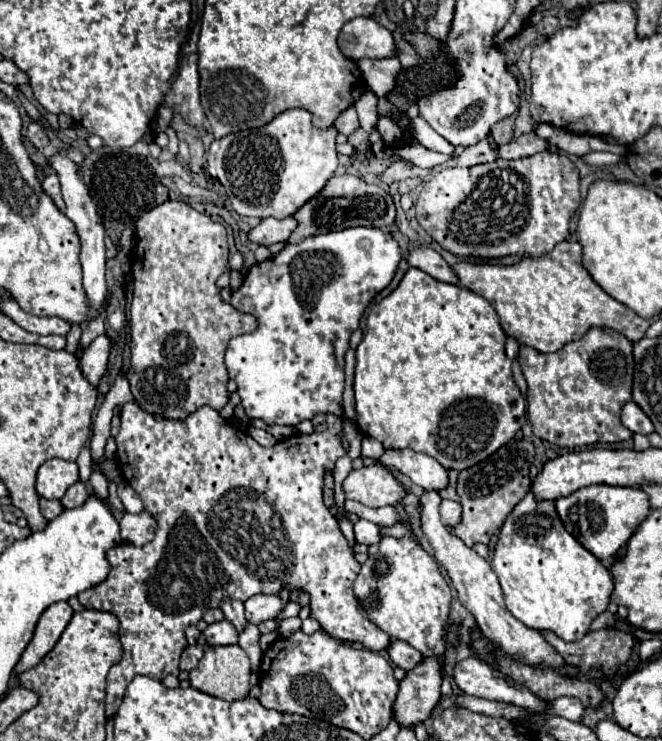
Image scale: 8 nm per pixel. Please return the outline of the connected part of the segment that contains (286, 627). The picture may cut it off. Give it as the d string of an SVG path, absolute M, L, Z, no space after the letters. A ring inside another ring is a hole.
M297 616L293 618L286 618L279 624L279 637L286 638L301 628L302 620Z

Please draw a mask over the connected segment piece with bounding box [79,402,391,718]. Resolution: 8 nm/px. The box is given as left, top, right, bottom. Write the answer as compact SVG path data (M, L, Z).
M135 402L121 406L121 426L115 436L117 464L123 478L141 496L145 510L157 520L157 532L145 546L133 550L125 550L125 546L111 548L107 552L111 564L109 576L79 594L79 602L85 608L113 612L121 622L123 658L107 676L105 704L109 718L115 716L129 682L137 674L147 674L153 680L179 674L179 658L187 648L185 628L197 624L205 610L217 608L227 596L245 602L255 594L279 594L281 588L305 590L311 596L311 618L319 620L327 634L347 642L361 642L373 652L389 646L391 638L361 614L359 602L353 596L359 562L341 534L337 518L323 504L325 474L333 472L335 462L347 454L339 434L341 418L327 414L327 428L323 432L295 432L291 438L263 448L245 430L233 428L209 406L199 408L179 422L157 420Z

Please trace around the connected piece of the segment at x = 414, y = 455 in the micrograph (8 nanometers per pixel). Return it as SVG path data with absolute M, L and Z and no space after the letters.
M385 450L379 458L383 466L393 466L405 476L409 476L417 486L425 490L445 490L449 486L447 468L443 468L435 458L419 454L413 450Z

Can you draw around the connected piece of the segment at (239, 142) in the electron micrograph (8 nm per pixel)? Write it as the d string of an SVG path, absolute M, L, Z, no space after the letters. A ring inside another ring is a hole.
M293 108L287 110L279 116L275 116L269 124L257 130L243 130L235 134L227 134L219 140L213 140L207 152L207 170L209 174L223 184L227 198L233 204L233 210L241 216L253 216L253 218L287 218L293 216L309 198L315 198L323 188L329 178L335 176L335 170L339 166L337 158L337 142L335 142L337 130L327 128L321 130L313 124L313 116L307 110Z

